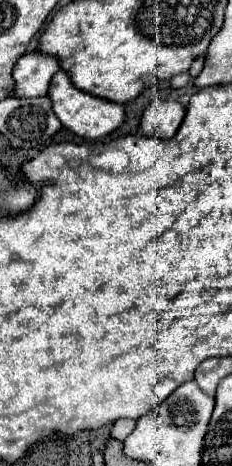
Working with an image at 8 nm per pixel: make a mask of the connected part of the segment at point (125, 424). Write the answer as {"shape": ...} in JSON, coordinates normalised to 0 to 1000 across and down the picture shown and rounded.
{"shape":[[[504,901],[478,918],[478,940],[530,948],[582,918],[582,901]]]}

